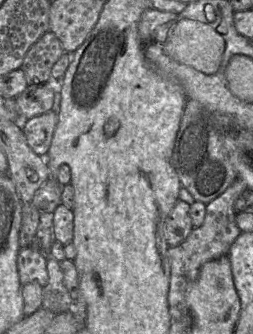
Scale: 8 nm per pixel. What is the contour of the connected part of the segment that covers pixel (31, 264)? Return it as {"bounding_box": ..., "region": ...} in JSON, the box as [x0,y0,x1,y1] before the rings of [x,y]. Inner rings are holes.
{"bounding_box":[17,246,48,287],"region":[[[30,246],[19,250],[17,269],[22,285],[36,282],[44,287],[48,282],[48,256],[36,247]]]}

